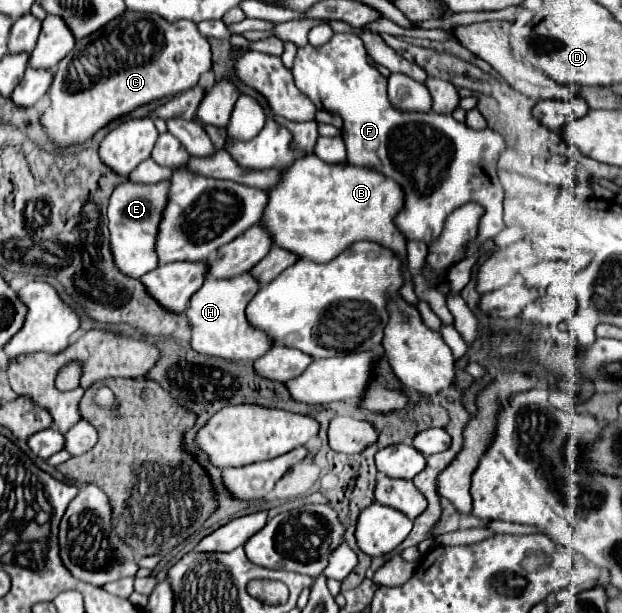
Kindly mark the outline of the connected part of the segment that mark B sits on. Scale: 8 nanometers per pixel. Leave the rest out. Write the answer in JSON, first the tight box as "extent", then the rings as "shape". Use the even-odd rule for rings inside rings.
{"extent":[258,154,419,307],"shape":[[[310,154],[284,168],[278,184],[266,190],[266,194],[268,204],[258,224],[266,228],[274,246],[284,248],[298,258],[330,262],[346,246],[350,246],[350,242],[378,242],[398,252],[404,279],[400,293],[408,303],[417,307],[419,299],[408,270],[406,240],[394,226],[394,216],[402,208],[402,190],[394,184],[394,180],[352,164],[326,164],[316,154]]]}

